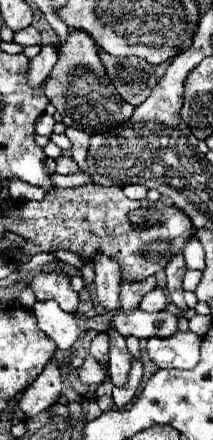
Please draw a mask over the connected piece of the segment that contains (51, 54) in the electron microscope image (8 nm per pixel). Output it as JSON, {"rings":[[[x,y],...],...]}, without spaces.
{"rings":[[[52,45],[42,47],[42,51],[30,59],[30,67],[28,67],[28,85],[32,89],[38,89],[42,85],[42,81],[50,75],[50,69],[56,65],[58,61],[58,51]]]}

